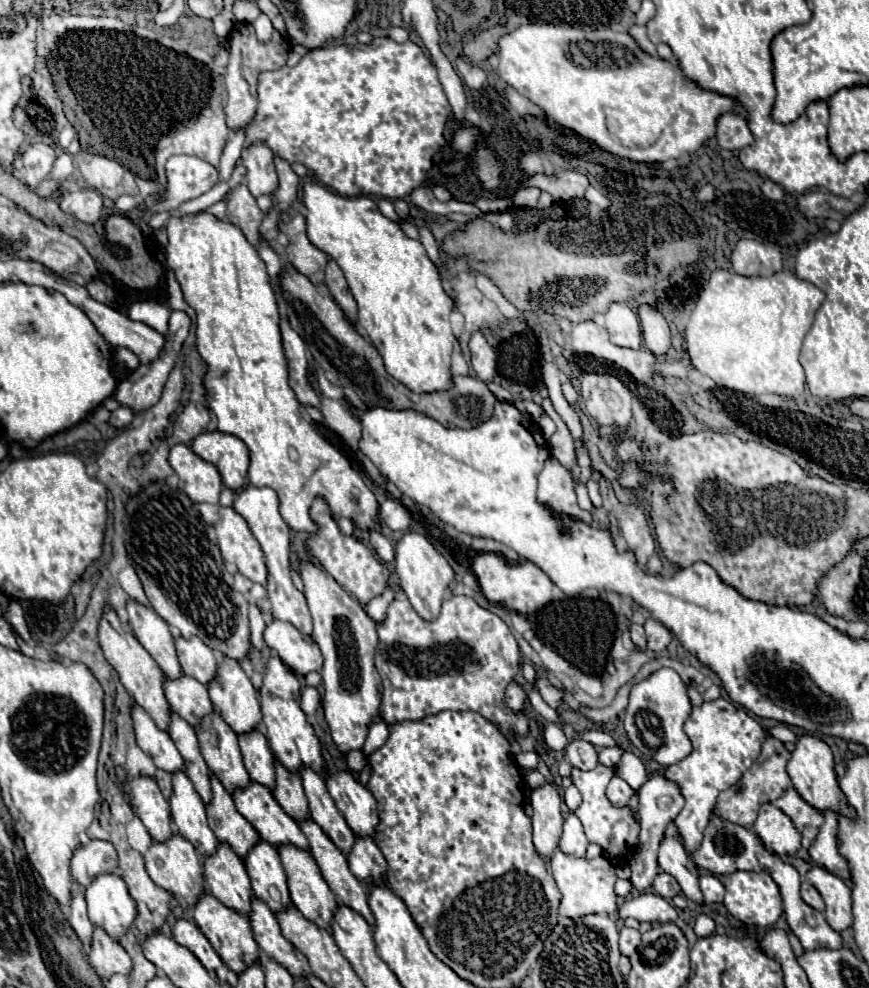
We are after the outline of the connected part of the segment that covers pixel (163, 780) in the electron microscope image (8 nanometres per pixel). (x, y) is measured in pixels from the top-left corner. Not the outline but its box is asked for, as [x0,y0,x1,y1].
[156,770,172,800]

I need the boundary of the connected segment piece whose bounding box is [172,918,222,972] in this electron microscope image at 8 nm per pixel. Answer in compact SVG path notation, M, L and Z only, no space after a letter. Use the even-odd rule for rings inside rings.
M178 920L176 926L172 928L172 934L174 934L174 940L188 948L200 962L202 966L208 970L208 972L216 972L220 966L222 966L222 960L220 956L214 952L212 944L208 942L208 938L200 932L200 928L188 920Z

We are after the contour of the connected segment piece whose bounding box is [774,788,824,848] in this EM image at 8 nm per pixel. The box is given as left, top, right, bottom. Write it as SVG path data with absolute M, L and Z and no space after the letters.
M788 788L786 794L778 798L774 804L780 810L784 810L792 818L792 822L796 822L796 828L802 834L802 846L810 848L818 836L820 826L824 824L824 816L812 806L808 806L794 788Z

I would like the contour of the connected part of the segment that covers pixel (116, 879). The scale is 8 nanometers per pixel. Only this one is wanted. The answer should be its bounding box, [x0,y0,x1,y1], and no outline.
[86,874,138,942]

